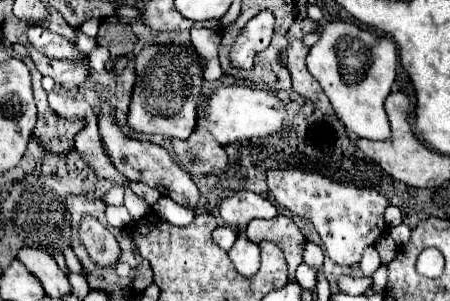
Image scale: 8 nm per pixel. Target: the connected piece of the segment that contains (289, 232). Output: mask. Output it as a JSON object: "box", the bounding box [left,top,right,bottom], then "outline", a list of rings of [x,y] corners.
{"box":[246,216,306,276],"outline":[[[274,216],[270,220],[254,218],[246,226],[246,236],[252,242],[264,242],[270,240],[280,246],[288,260],[290,276],[294,276],[298,264],[302,264],[302,252],[306,246],[306,238],[300,232],[300,228],[292,222],[288,216]]]}

